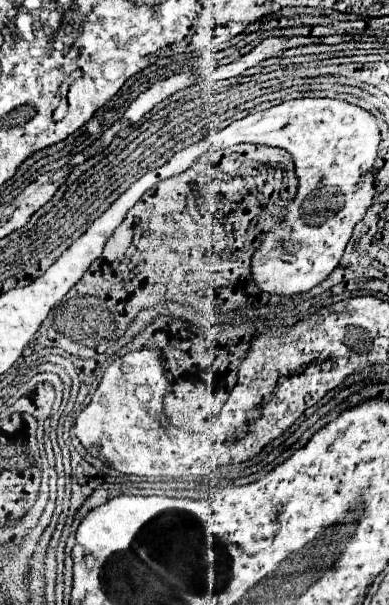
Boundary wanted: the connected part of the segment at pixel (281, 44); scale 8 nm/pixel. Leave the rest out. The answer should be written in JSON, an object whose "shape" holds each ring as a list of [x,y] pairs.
{"shape":[[[267,38],[257,48],[253,48],[249,54],[241,56],[237,62],[243,62],[245,70],[251,66],[257,66],[257,62],[263,62],[267,58],[275,58],[277,54],[285,52],[287,48],[295,48],[295,46],[289,46],[289,40],[291,38]]]}

